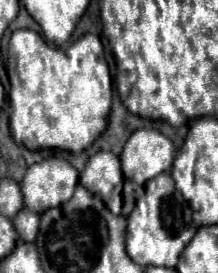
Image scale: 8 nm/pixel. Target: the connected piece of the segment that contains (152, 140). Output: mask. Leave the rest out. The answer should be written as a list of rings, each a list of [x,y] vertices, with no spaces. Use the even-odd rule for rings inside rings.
[[[138,129],[130,135],[120,155],[124,179],[144,185],[148,179],[170,171],[174,161],[172,141],[156,129]]]

